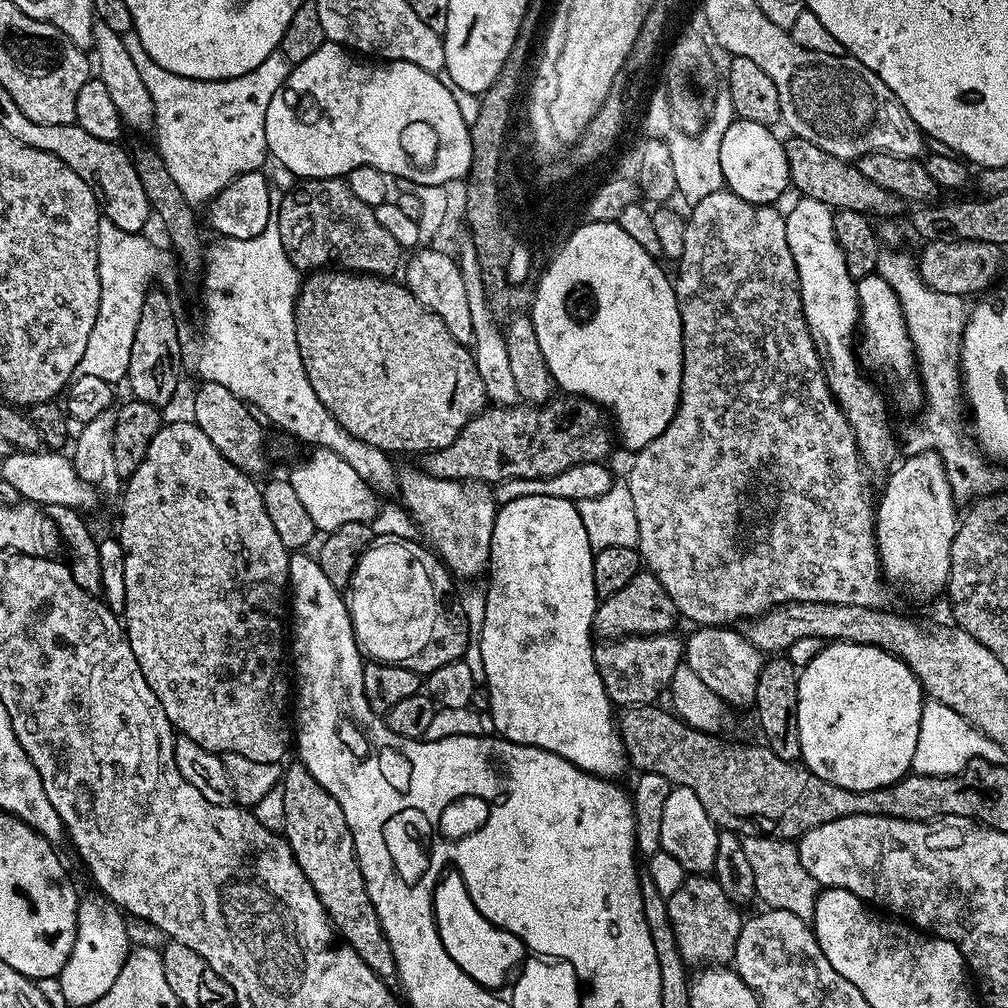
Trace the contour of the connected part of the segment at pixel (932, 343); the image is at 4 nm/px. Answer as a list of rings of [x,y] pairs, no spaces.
[[[898,250],[881,251],[874,272],[888,283],[890,290],[894,290],[894,298],[898,298],[902,308],[906,330],[914,349],[914,364],[918,369],[924,404],[924,413],[909,426],[904,440],[902,436],[903,447],[905,444],[909,448],[907,451],[912,454],[938,453],[953,493],[960,494],[963,488],[968,487],[984,488],[980,490],[1003,489],[1000,488],[1004,484],[1003,470],[995,463],[986,462],[969,433],[960,429],[960,412],[956,409],[956,396],[958,400],[963,395],[960,337],[970,315],[969,301],[960,295],[936,292],[923,282],[912,256],[910,258],[904,252],[894,251]]]

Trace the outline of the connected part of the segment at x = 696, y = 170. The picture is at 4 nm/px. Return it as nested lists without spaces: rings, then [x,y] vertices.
[[[658,88],[653,92],[646,110],[646,128],[651,137],[664,140],[670,150],[677,193],[681,197],[684,195],[688,199],[689,205],[696,204],[702,198],[706,198],[706,194],[714,194],[725,187],[722,165],[719,161],[719,147],[722,145],[723,135],[732,124],[733,119],[730,94],[727,90],[720,90],[717,91],[712,113],[708,115],[708,120],[704,123],[703,128],[695,134],[684,132],[669,106],[667,91]]]

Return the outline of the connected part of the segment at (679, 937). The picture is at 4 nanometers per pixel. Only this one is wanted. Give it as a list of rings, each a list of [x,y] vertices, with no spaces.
[[[692,874],[667,899],[674,938],[685,965],[724,966],[735,957],[742,923],[741,909],[722,892],[722,887],[708,874]]]

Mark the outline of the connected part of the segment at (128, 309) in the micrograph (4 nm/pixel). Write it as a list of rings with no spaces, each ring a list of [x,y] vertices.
[[[101,219],[98,226],[98,318],[94,322],[94,330],[90,330],[90,342],[86,342],[86,354],[82,354],[82,362],[78,362],[76,376],[102,378],[113,386],[127,377],[138,314],[142,314],[146,294],[153,287],[152,279],[168,268],[169,253],[151,244],[146,237],[138,232],[118,230],[114,222]]]

